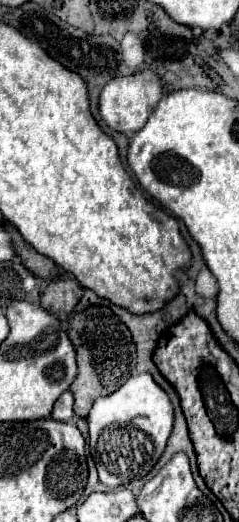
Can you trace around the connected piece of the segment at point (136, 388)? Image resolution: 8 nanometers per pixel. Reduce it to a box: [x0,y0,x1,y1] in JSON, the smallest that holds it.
[90,373,174,487]

